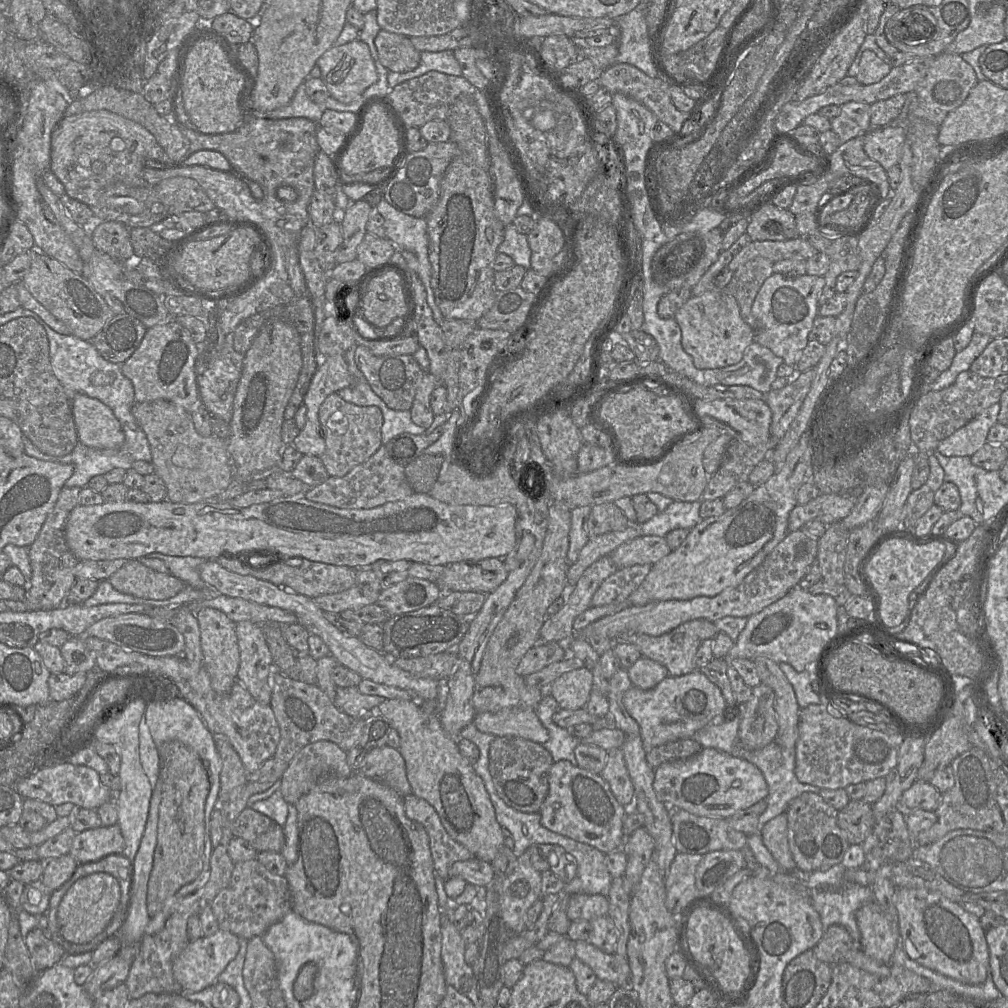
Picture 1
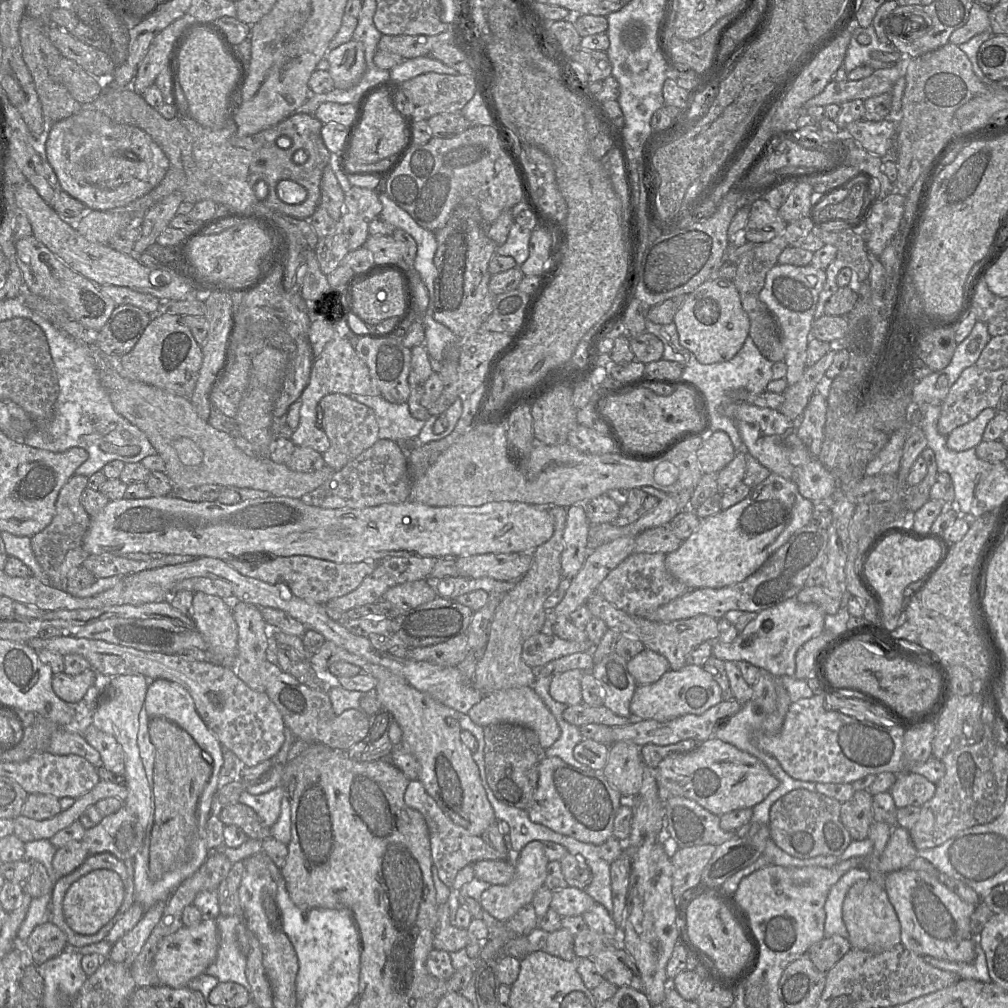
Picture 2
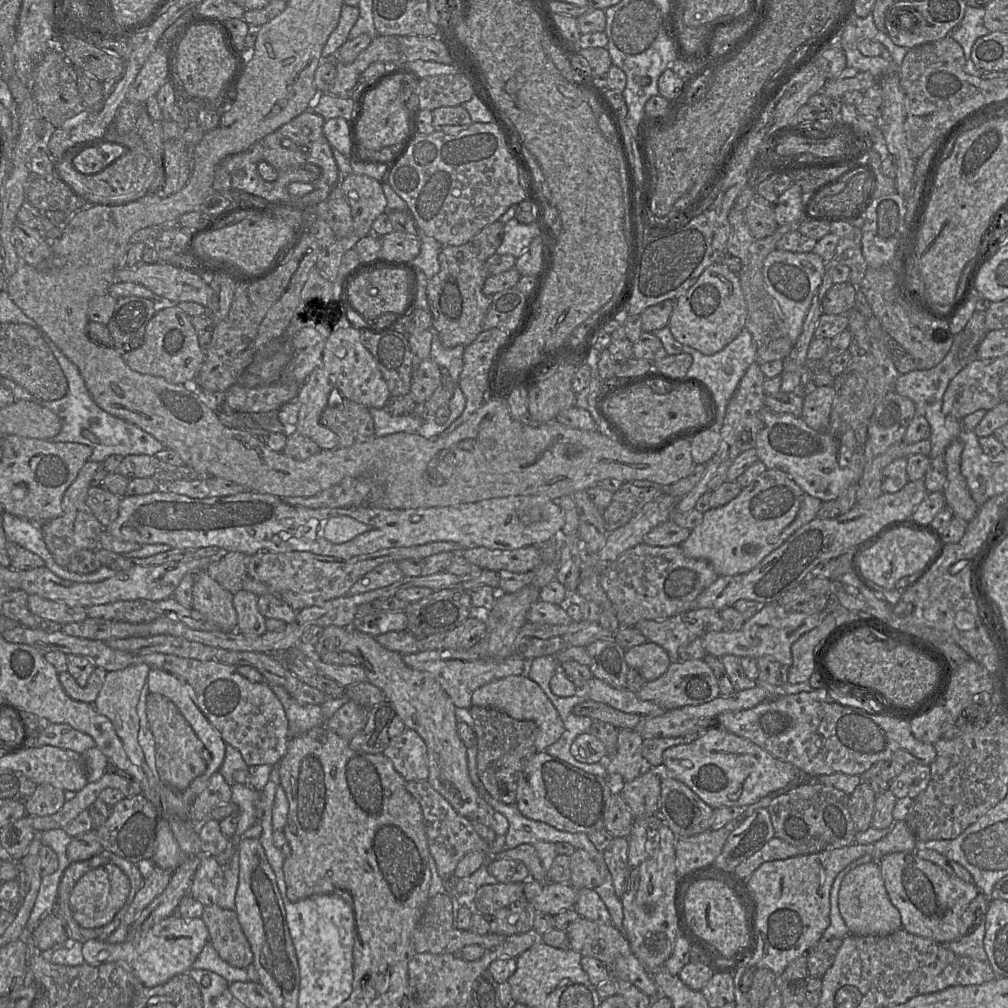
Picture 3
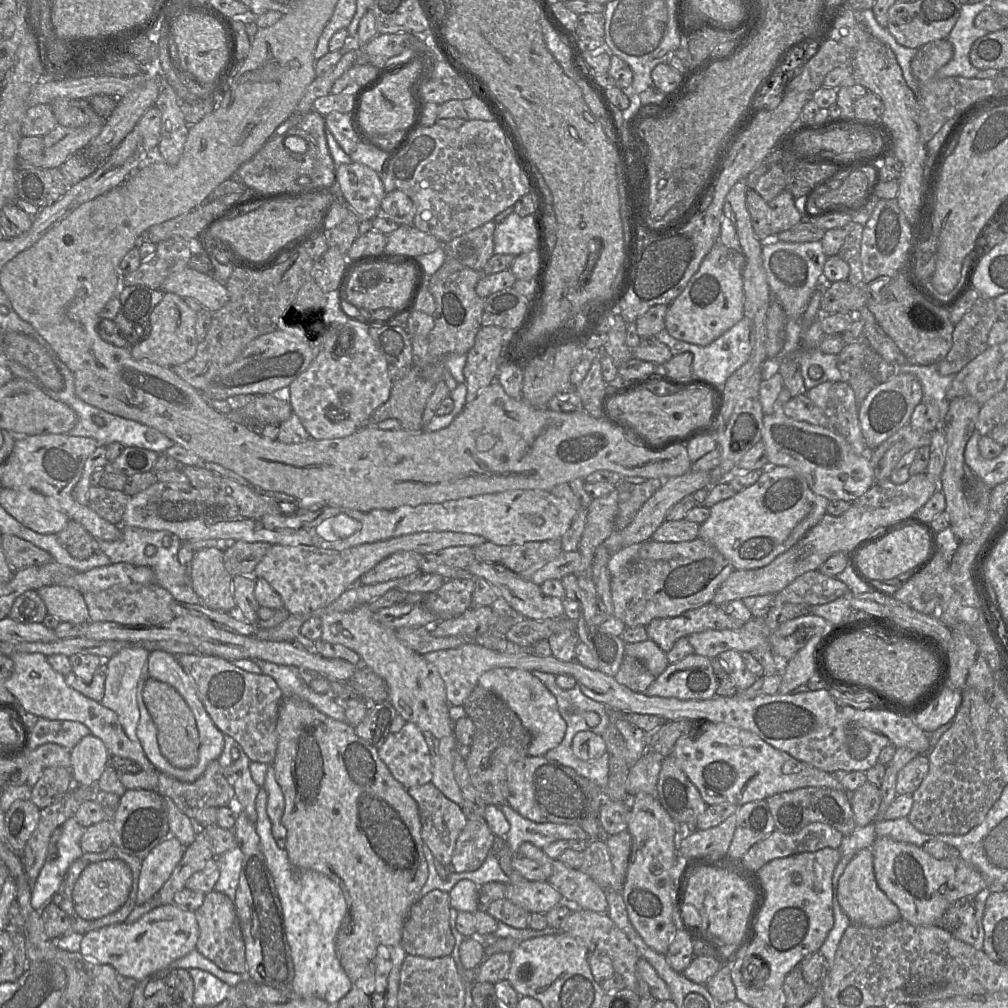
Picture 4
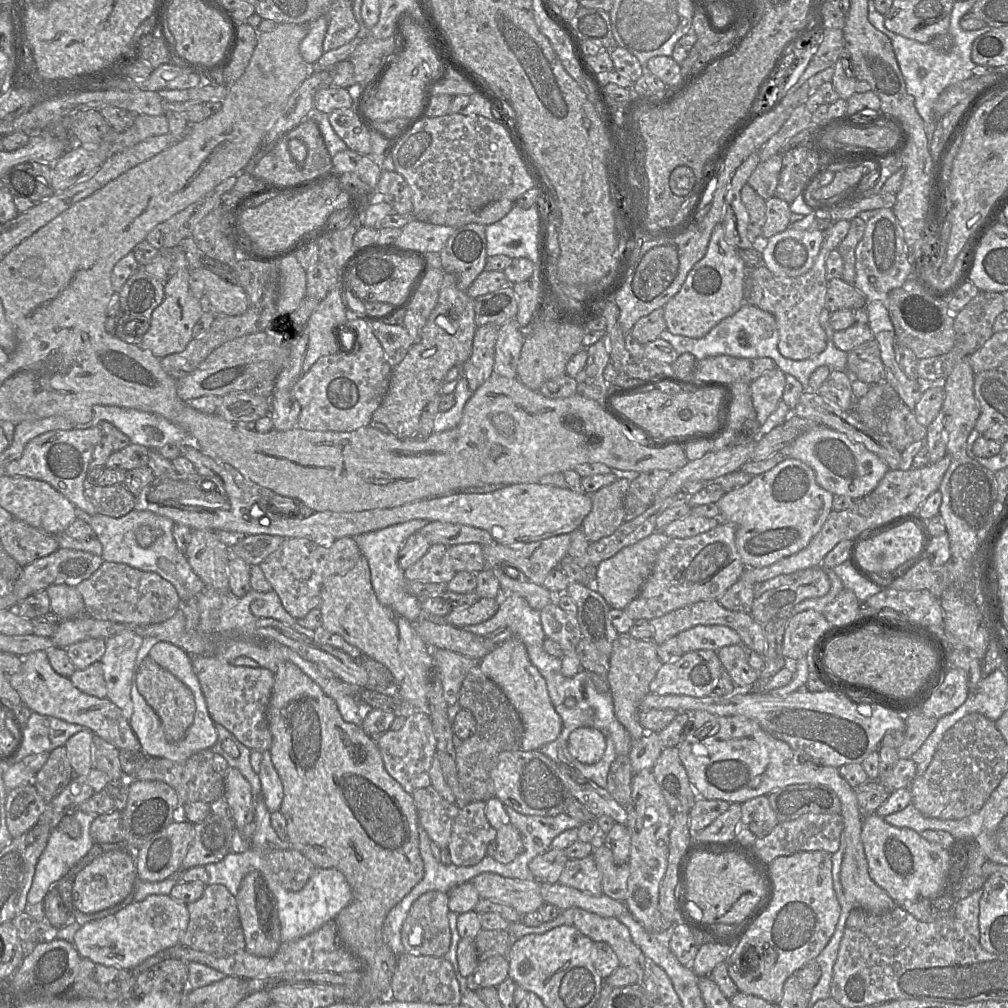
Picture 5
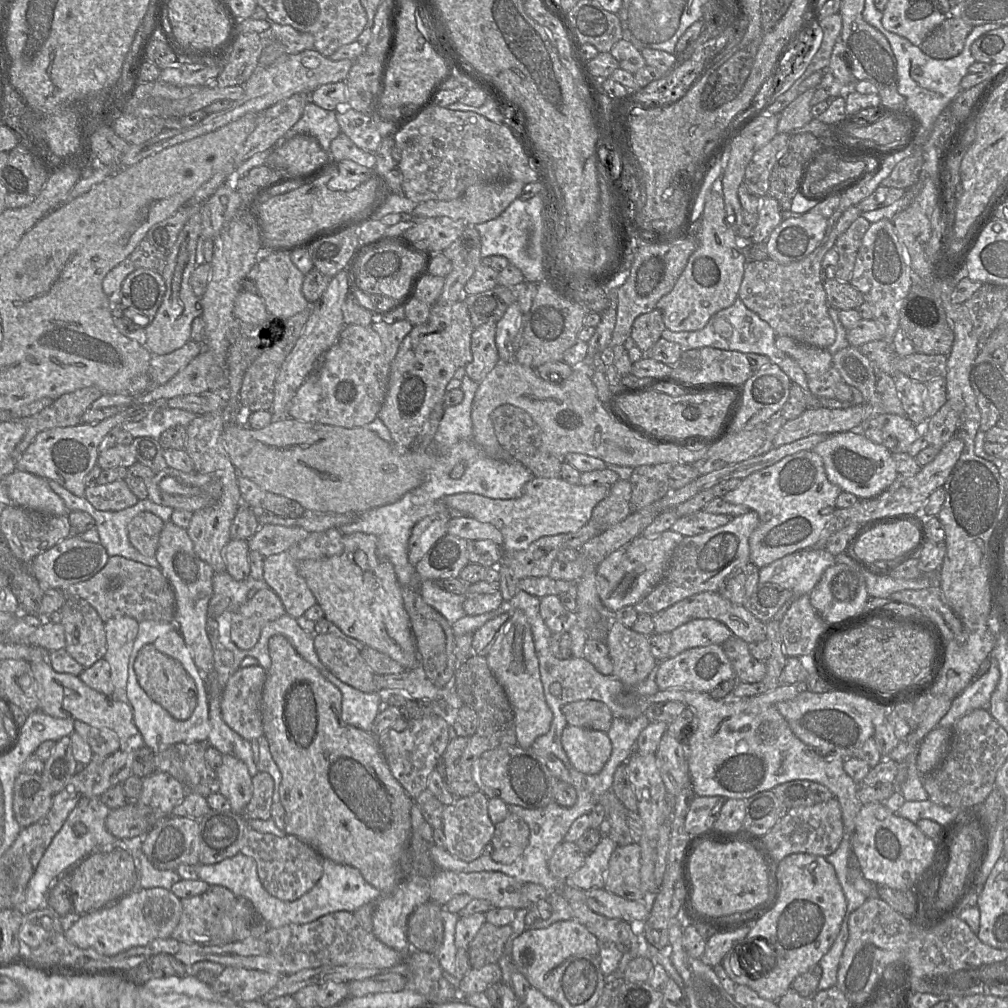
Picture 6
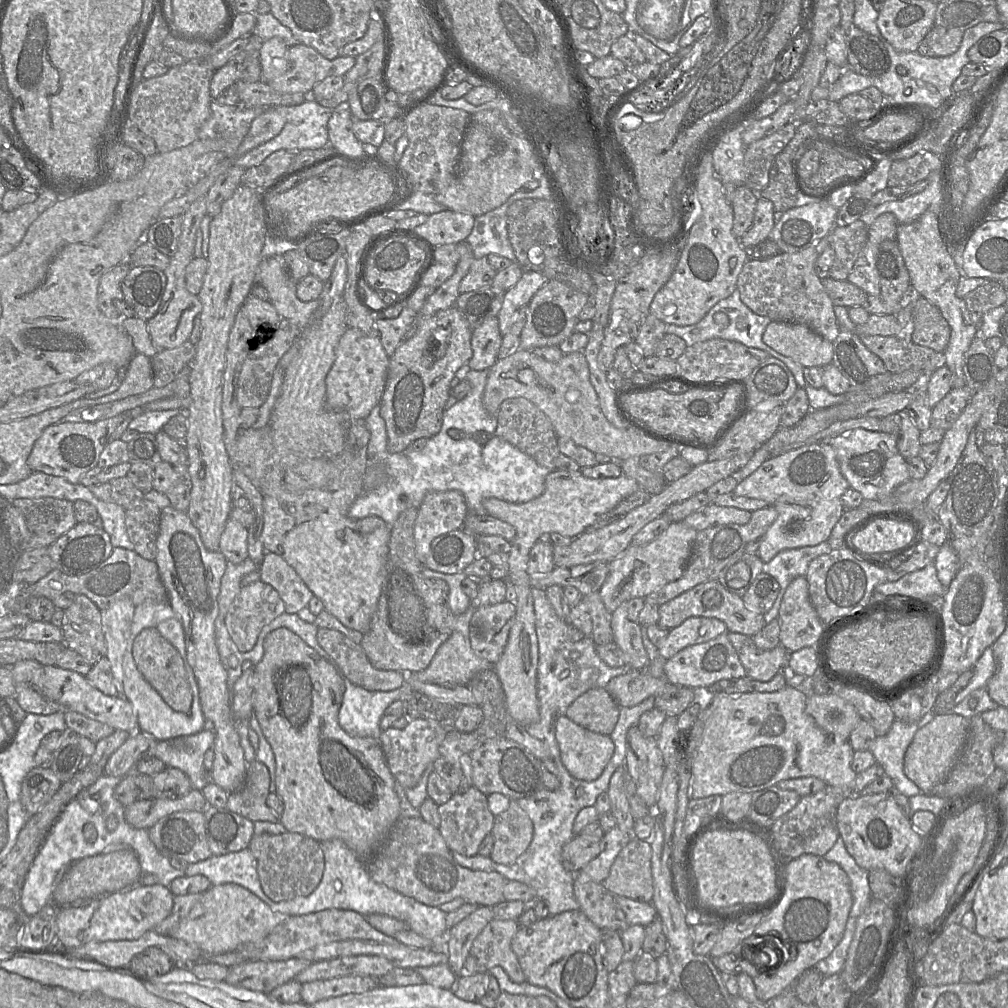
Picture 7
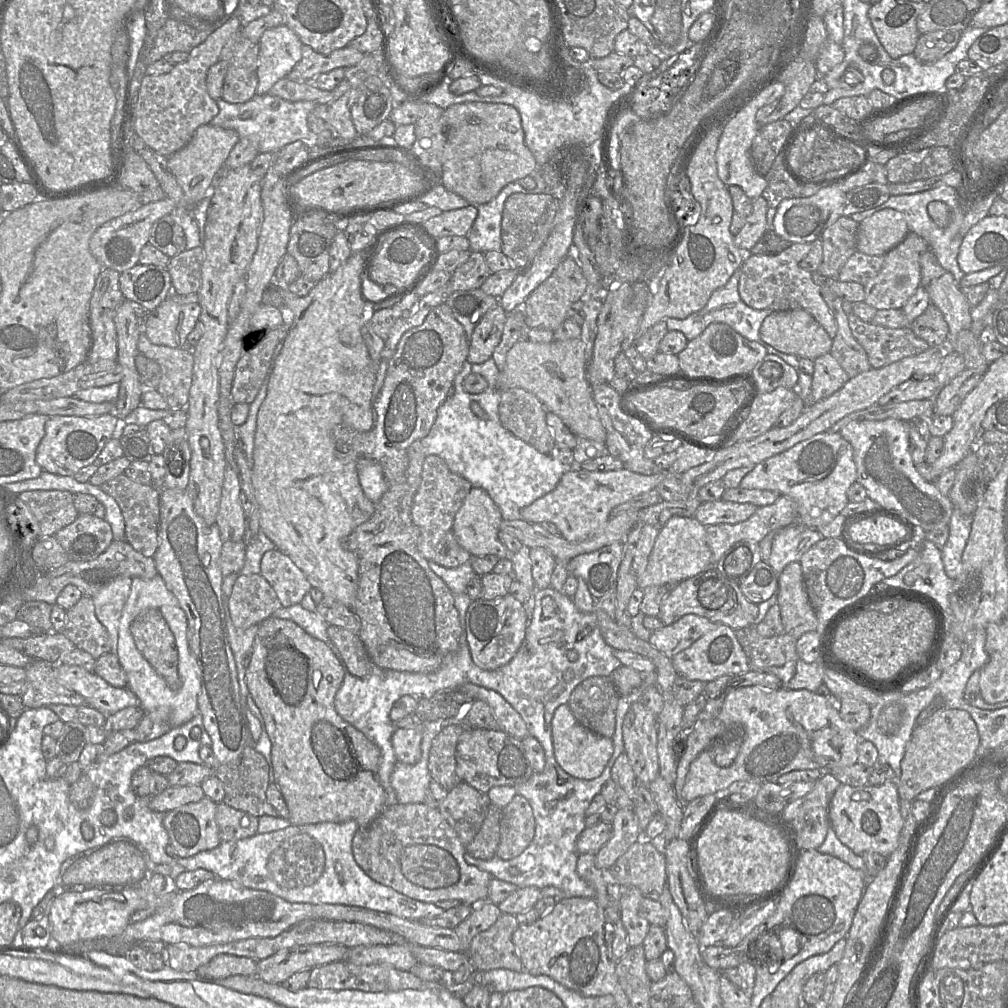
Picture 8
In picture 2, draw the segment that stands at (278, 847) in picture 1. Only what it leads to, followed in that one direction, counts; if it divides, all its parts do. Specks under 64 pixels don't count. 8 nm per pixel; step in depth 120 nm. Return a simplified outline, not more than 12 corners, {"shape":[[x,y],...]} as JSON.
{"shape":[[240,802],[223,807],[225,826],[241,828],[249,838],[272,836],[258,814]]}

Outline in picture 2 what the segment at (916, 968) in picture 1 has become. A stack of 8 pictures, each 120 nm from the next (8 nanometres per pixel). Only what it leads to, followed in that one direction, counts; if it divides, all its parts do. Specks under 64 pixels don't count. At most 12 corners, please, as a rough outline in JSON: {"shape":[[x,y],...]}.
{"shape":[[975,936],[975,958],[962,963],[924,957],[961,979],[990,983],[985,953]]}

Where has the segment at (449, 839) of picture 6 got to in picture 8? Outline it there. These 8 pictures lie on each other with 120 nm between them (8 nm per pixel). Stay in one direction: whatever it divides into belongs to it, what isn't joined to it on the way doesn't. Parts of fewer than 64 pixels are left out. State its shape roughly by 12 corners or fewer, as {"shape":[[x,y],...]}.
{"shape":[[460,782],[438,809],[466,846],[490,806],[487,794]]}

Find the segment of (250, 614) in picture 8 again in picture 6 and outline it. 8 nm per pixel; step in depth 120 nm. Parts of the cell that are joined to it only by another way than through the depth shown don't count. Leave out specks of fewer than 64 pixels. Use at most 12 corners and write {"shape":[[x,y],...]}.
{"shape":[[271,589],[257,590],[232,616],[231,639],[243,650],[265,624],[286,614]]}

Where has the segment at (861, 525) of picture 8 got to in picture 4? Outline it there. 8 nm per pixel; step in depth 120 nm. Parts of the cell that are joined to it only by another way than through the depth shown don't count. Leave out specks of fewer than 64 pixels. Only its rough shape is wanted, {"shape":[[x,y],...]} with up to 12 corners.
{"shape":[[909,525],[862,549],[869,580],[908,577],[926,560],[930,534]]}

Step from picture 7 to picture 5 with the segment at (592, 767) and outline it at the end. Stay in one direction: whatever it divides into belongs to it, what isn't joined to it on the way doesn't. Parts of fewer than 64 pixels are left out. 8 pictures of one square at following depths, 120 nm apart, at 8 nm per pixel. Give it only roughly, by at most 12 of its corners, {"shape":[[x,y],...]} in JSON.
{"shape":[[577,728],[568,750],[579,762],[595,764],[606,737],[595,728]]}

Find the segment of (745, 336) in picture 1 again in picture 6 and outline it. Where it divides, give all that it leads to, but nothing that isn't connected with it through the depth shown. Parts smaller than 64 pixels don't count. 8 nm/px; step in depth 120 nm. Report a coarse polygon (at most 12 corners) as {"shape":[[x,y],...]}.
{"shape":[[717,187],[696,250],[655,307],[673,332],[735,302],[746,258]]}

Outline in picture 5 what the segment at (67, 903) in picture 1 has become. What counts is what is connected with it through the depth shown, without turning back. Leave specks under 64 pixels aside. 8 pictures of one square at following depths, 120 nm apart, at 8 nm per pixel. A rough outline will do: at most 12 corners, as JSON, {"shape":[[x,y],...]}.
{"shape":[[112,850],[76,875],[74,907],[93,914],[138,882],[134,852]]}

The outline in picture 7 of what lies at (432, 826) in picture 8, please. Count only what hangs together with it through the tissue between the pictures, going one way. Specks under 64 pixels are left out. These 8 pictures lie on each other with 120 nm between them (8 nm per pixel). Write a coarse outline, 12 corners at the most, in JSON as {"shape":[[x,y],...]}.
{"shape":[[400,817],[365,867],[431,907],[505,901],[507,879],[458,864],[439,829]]}

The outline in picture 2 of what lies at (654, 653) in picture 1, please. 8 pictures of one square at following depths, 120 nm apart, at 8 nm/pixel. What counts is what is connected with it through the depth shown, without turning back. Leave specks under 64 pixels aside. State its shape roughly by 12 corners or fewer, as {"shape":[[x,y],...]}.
{"shape":[[598,592],[585,606],[609,629],[641,641],[681,670],[705,641],[708,615],[659,623],[616,608]]}

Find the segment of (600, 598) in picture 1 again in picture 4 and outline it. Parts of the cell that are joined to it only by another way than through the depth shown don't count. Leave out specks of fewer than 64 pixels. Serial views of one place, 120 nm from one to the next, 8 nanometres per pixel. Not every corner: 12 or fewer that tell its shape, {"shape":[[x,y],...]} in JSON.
{"shape":[[699,537],[642,543],[613,613],[647,626],[711,603],[733,565]]}

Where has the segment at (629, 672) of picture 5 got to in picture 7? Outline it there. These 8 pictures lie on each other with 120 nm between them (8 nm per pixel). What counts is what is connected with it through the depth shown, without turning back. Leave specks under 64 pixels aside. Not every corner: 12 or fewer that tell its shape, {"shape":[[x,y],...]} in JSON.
{"shape":[[627,602],[611,615],[613,642],[626,666],[645,670],[649,658],[641,625],[629,620]]}

